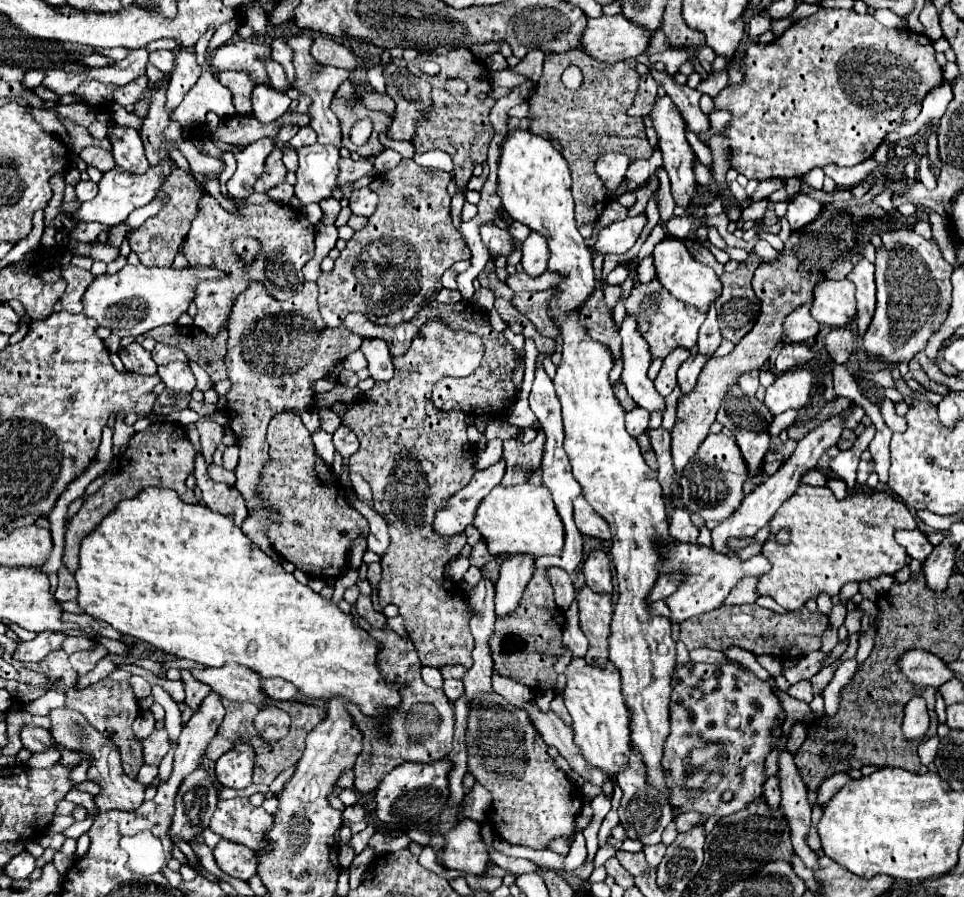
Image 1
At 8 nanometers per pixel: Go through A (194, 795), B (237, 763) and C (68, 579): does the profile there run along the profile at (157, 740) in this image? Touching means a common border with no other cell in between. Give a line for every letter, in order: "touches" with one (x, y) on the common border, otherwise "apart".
A: apart
B: apart
C: apart

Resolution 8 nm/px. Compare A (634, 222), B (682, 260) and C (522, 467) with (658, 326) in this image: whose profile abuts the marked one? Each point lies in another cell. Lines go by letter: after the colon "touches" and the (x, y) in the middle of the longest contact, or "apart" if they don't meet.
A: apart
B: touches (678, 298)
C: apart

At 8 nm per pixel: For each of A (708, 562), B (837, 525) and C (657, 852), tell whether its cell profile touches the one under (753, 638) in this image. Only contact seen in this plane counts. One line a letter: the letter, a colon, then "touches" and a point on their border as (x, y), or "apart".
A: touches (701, 613)
B: touches (796, 609)
C: apart

